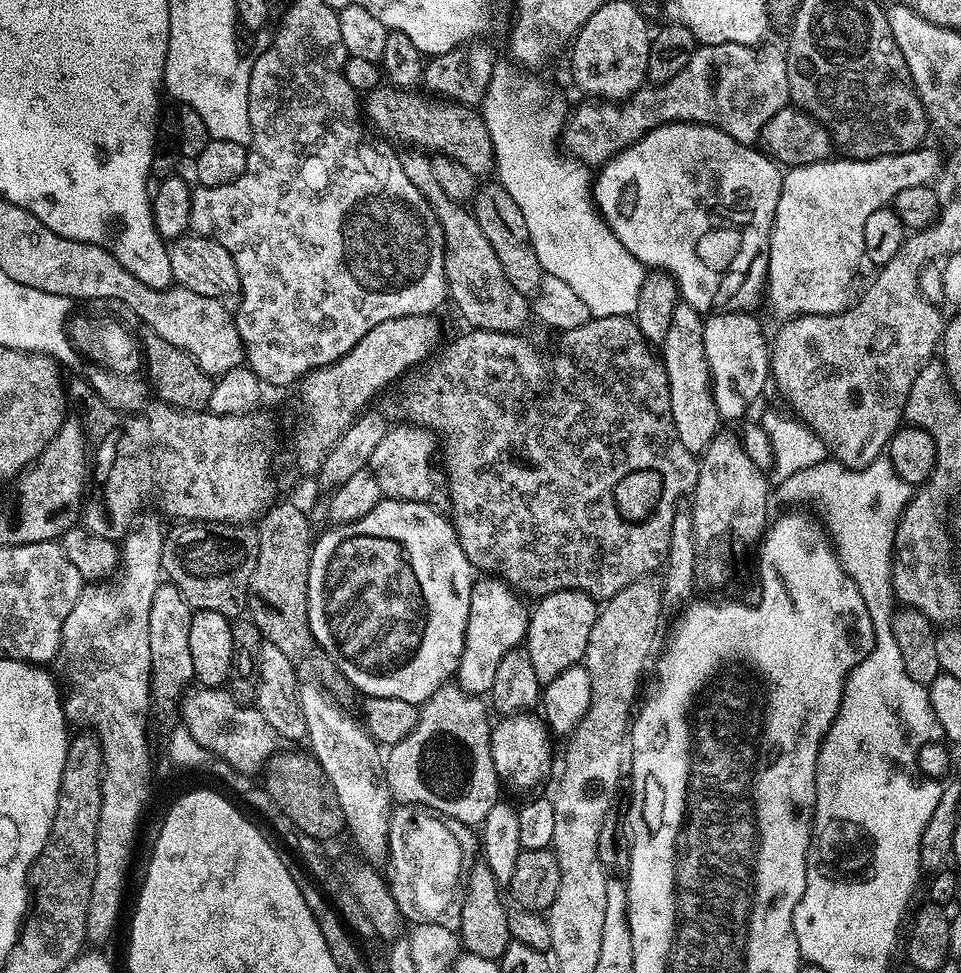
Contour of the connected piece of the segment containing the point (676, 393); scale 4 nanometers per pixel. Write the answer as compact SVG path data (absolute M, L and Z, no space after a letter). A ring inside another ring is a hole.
M677 303L662 345L662 363L670 390L670 414L674 430L682 446L686 446L686 450L694 454L704 451L717 434L716 423L720 424L722 420L716 412L712 397L712 381L709 379L707 360L703 352L703 326L701 313L695 312L688 304Z

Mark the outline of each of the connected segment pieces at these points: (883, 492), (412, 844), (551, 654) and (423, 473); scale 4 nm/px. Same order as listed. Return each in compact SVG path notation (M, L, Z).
M886 456L875 459L864 468L848 468L840 460L829 458L790 474L789 478L779 481L774 490L775 499L777 496L782 503L788 504L784 506L812 501L820 506L820 518L836 556L854 586L858 586L858 594L862 594L862 602L866 602L877 638L890 628L892 615L898 606L892 589L893 538L897 522L913 495L913 487L898 478Z
M400 804L393 807L389 820L388 859L392 869L386 872L386 883L392 890L392 897L400 915L413 925L437 924L453 930L460 927L460 902L462 899L462 868L464 848L458 837L452 833L453 825L445 817L433 814L427 807Z
M578 590L552 592L549 596L539 597L535 604L528 617L526 651L534 666L534 674L538 674L541 685L545 686L568 667L583 661L590 642L590 630L594 630L598 604L593 597Z
M403 422L389 427L382 442L374 449L370 470L374 474L381 497L389 500L422 502L433 506L449 503L450 493L445 477L438 467L438 437L419 424Z

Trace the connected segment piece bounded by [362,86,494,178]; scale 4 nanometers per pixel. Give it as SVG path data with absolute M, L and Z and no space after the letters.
M377 86L371 91L367 93L368 101L365 99L362 104L362 112L363 115L366 117L368 116L367 123L371 125L373 124L374 127L377 128L379 135L383 137L383 139L389 141L389 142L397 142L396 140L401 140L402 143L408 144L404 146L415 146L417 149L420 150L427 150L429 153L432 154L439 154L442 156L449 156L450 158L454 158L458 162L462 164L462 166L466 166L466 170L470 170L474 175L476 175L478 178L484 178L487 176L484 176L493 171L494 168L494 157L492 155L492 139L490 138L490 134L486 130L486 122L484 121L483 115L475 107L466 105L466 104L458 104L450 100L445 100L443 98L429 98L427 95L419 96L419 91L416 90L399 90L397 88L393 88L391 86Z

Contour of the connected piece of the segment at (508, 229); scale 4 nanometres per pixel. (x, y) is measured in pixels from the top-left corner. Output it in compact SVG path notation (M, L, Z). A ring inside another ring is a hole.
M499 182L481 183L476 189L474 215L480 232L486 234L490 246L494 246L494 254L498 254L498 262L502 262L502 270L506 278L522 295L531 297L540 288L542 269L538 262L538 254L534 254L534 246L530 242L530 230L526 230L526 220L510 194Z

